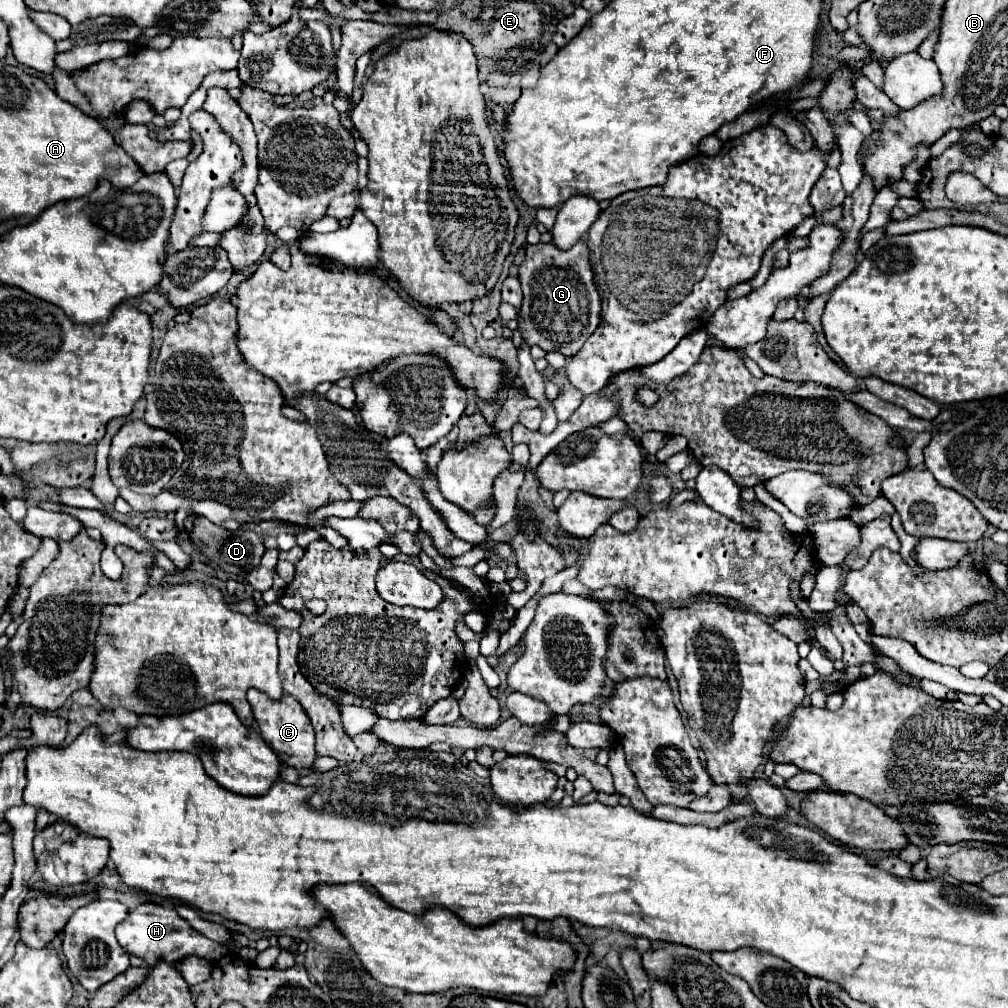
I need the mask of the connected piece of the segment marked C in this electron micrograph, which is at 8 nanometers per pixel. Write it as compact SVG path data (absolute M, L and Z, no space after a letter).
M258 689L248 691L248 703L252 707L254 719L260 725L260 733L264 741L278 753L282 763L292 765L296 769L310 767L314 763L316 751L314 751L314 729L310 725L308 715L302 711L302 705L292 695L282 695L282 699L274 701L266 693Z

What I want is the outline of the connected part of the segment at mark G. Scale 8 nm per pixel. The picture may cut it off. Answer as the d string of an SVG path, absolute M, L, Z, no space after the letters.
M578 241L568 251L558 249L554 243L526 245L526 259L518 269L518 279L524 293L518 327L524 341L544 351L576 355L596 331L602 315L602 301L594 285L586 243Z

